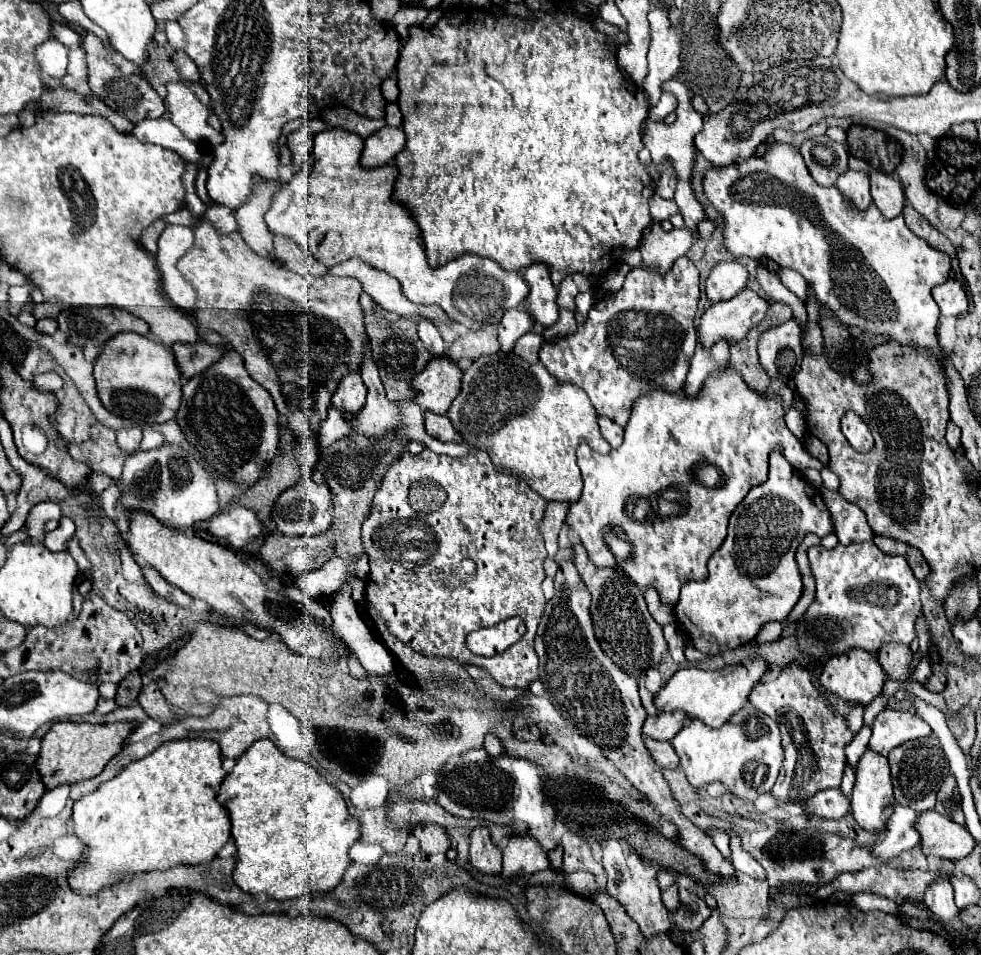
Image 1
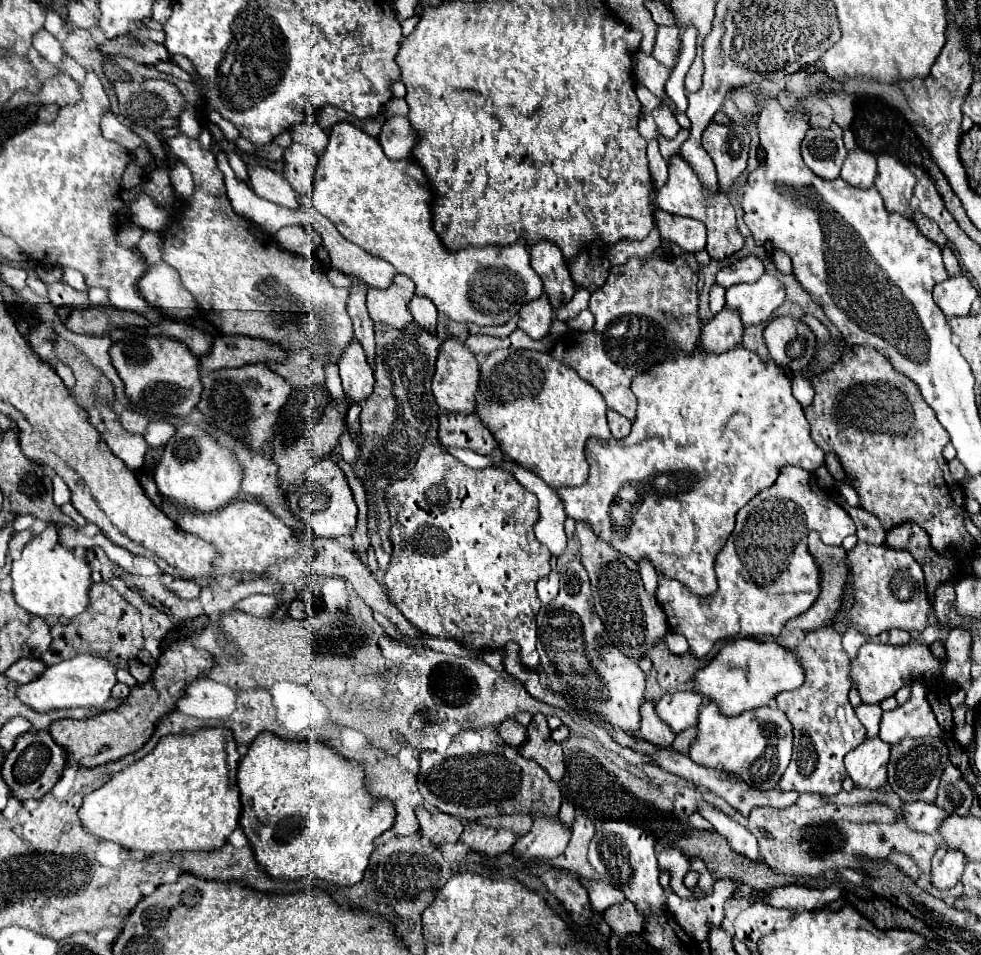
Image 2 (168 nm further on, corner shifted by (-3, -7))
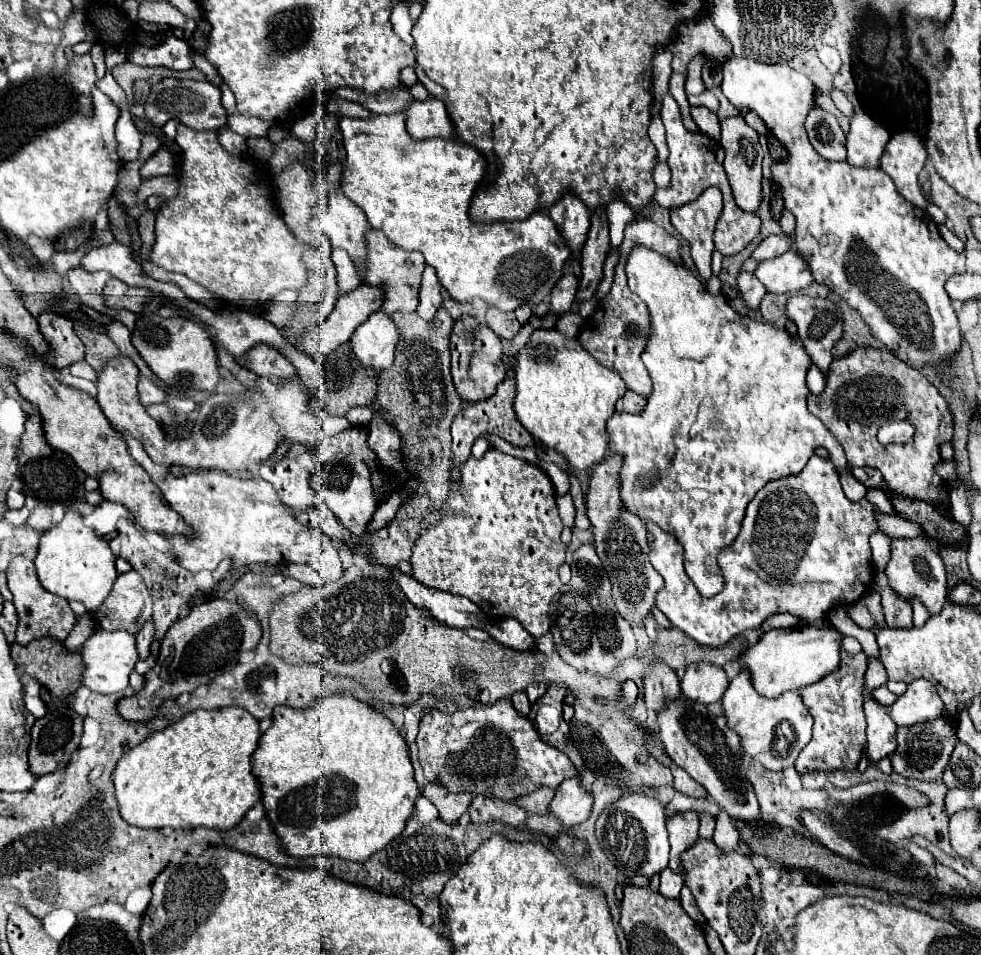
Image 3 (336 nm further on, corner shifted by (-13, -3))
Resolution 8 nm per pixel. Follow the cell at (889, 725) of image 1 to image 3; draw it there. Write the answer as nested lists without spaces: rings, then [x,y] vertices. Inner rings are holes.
[[[914,679],[908,689],[890,707],[890,715],[898,727],[910,727],[942,715],[942,701],[926,679]]]

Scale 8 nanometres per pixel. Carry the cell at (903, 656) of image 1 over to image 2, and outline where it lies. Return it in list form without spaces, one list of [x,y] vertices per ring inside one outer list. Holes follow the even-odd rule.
[[[894,629],[892,633],[880,633],[878,639],[884,645],[908,645],[908,641],[912,641],[910,633],[904,633],[904,631],[898,631],[898,629]]]

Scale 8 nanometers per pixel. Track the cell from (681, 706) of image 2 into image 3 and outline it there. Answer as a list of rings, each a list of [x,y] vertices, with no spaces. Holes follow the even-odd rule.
[[[706,661],[688,665],[688,669],[680,681],[682,691],[690,699],[706,703],[706,705],[720,701],[724,691],[728,689],[728,683],[730,681],[728,681],[724,669],[718,665],[706,663]]]

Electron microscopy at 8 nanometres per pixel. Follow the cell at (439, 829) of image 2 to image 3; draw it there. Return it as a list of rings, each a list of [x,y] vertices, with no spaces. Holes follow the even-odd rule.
[[[428,783],[424,787],[422,795],[428,797],[436,805],[440,817],[450,823],[458,821],[468,811],[468,805],[472,799],[470,793],[452,793],[440,783]]]

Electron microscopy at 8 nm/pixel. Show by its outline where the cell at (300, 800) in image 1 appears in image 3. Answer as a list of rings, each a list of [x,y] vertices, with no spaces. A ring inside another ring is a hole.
[[[344,693],[322,695],[322,697],[318,697],[316,705],[306,707],[306,709],[278,705],[278,709],[274,709],[270,729],[260,737],[260,745],[252,757],[252,765],[254,765],[254,773],[256,773],[260,787],[262,787],[262,803],[266,807],[266,815],[272,821],[278,837],[282,839],[286,853],[290,853],[294,857],[308,857],[308,855],[324,853],[324,855],[334,855],[334,857],[342,857],[348,861],[366,861],[366,857],[372,857],[378,849],[386,847],[394,837],[398,837],[404,831],[406,821],[414,811],[414,801],[420,797],[420,789],[414,779],[414,769],[412,769],[408,745],[406,745],[404,737],[400,735],[400,731],[396,729],[396,725],[376,707],[372,707],[352,695],[344,695]]]

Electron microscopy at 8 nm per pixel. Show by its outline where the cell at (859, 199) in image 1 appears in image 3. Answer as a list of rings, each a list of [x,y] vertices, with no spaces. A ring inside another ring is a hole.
[[[862,105],[854,107],[848,131],[848,159],[858,167],[878,167],[890,133],[886,125],[876,121]]]

